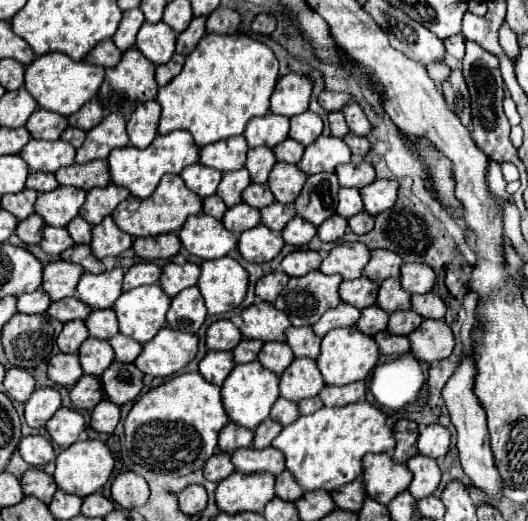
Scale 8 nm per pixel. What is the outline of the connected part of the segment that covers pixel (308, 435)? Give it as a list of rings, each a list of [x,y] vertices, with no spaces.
[[[367,401],[349,403],[345,407],[321,407],[319,411],[305,415],[305,417],[301,415],[297,421],[283,427],[281,435],[277,435],[277,439],[273,439],[273,447],[285,455],[287,469],[293,473],[295,481],[305,491],[313,491],[313,489],[333,491],[345,483],[351,483],[353,479],[357,479],[363,473],[361,459],[365,453],[389,453],[389,451],[393,451],[395,439],[393,439],[391,429],[385,427],[385,419],[387,419],[385,413],[379,411],[377,407],[369,405]]]

